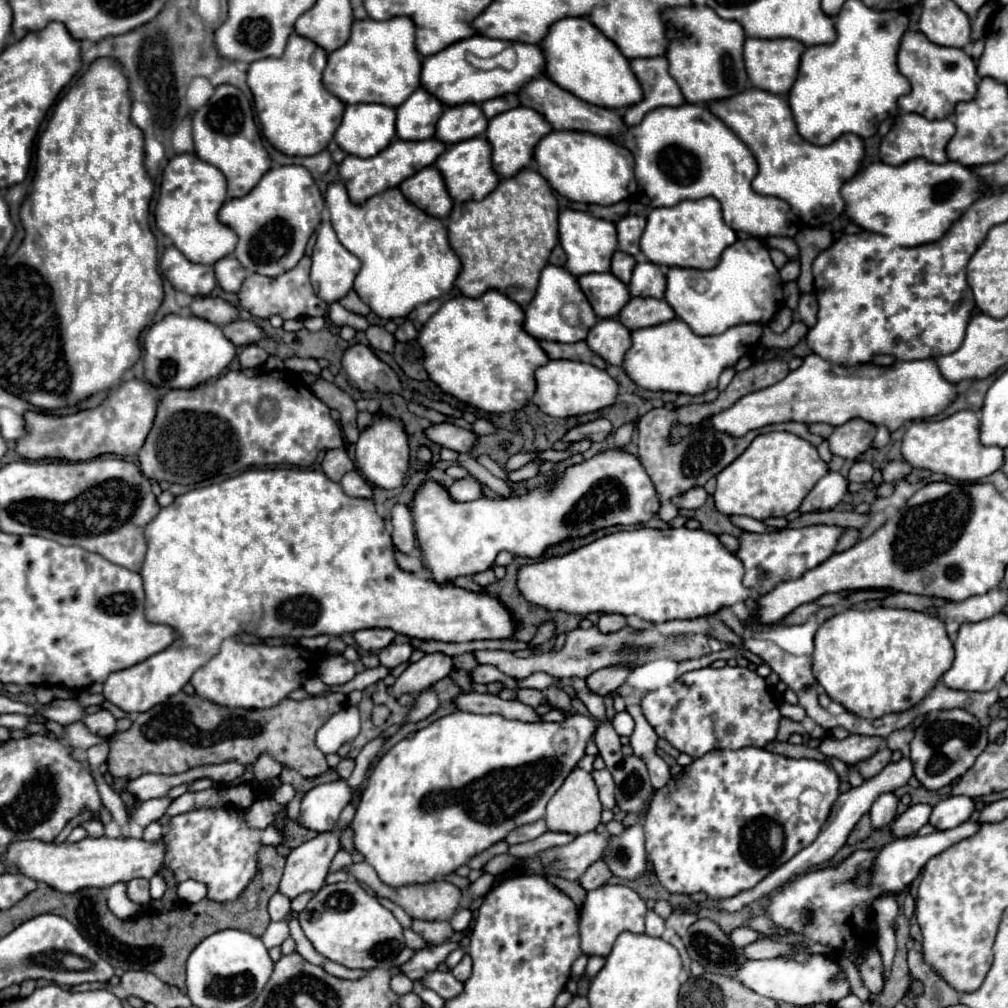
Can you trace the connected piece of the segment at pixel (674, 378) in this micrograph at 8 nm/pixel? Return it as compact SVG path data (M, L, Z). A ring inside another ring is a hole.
M673 318L673 322L663 322L661 326L649 326L649 330L631 332L631 348L625 352L623 368L627 376L645 390L677 392L677 394L703 394L717 388L719 374L725 368L737 364L741 356L751 354L761 340L759 324L731 326L717 336L697 336L691 328Z

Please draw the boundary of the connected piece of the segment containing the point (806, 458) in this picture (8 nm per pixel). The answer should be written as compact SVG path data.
M769 432L757 436L751 446L731 462L717 476L717 490L713 494L719 512L745 514L755 520L765 520L771 516L787 516L797 510L807 492L829 472L827 462L817 454L817 448L791 434L791 432Z

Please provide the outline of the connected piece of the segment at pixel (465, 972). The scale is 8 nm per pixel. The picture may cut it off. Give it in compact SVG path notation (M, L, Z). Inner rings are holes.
M465 954L463 960L461 960L451 972L453 972L453 976L455 976L459 982L467 982L469 976L471 976L471 958L469 958L469 954Z

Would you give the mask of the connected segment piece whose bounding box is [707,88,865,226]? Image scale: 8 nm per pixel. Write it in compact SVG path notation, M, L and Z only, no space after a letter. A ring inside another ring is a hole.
M747 88L731 98L707 102L707 106L753 152L759 164L759 172L753 178L753 190L789 202L793 214L809 226L825 226L843 214L845 202L839 190L853 174L857 174L865 154L859 136L843 134L827 146L809 144L797 134L787 100L757 88Z

